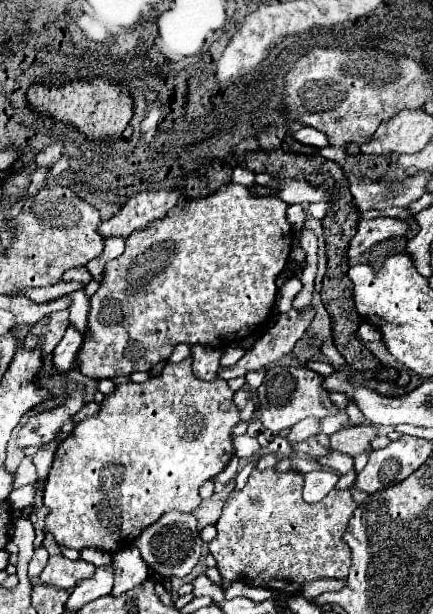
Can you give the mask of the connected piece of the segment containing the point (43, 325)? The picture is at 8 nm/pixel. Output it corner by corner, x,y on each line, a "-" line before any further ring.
67,309
59,311
59,313
51,313
31,327
31,333
25,339
25,345
27,345
27,349
33,349
39,343
39,335
43,333
45,335
43,355
47,355
59,345
67,327
69,327
69,311

